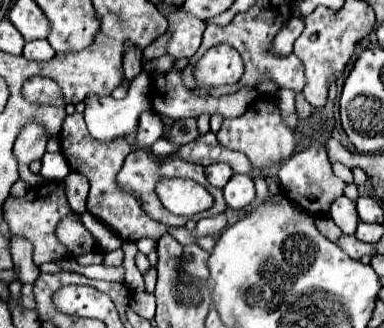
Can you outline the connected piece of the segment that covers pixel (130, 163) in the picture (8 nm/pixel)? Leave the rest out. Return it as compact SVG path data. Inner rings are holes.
M136 149L136 151L132 151L132 153L126 157L124 167L122 167L122 171L118 173L116 179L118 179L120 189L124 189L126 193L134 195L134 197L140 201L140 205L144 207L144 211L146 211L152 219L156 219L156 221L160 221L160 223L166 223L166 225L184 225L190 217L176 217L176 215L172 215L170 211L164 209L164 205L160 203L160 199L158 199L158 195L156 195L156 183L158 183L160 179L170 179L170 177L190 177L190 179L198 181L200 185L204 185L204 187L214 195L214 207L208 209L208 211L204 211L204 213L198 213L198 215L196 215L196 221L198 221L200 217L212 217L212 215L218 215L218 213L226 211L228 205L224 203L222 189L212 187L212 185L208 183L202 165L192 165L192 163L186 163L186 161L180 161L180 159L170 159L170 161L164 161L164 163L156 163L154 157L150 155L150 151Z

